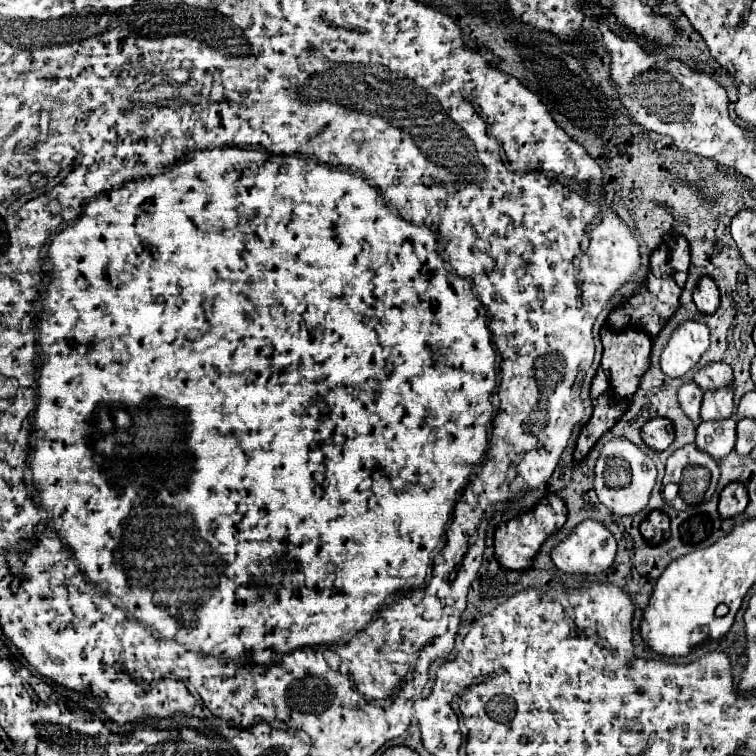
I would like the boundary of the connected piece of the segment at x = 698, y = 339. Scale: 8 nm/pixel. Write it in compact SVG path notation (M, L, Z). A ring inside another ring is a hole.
M685 320L671 334L661 352L661 368L667 376L677 378L687 374L701 354L709 348L709 328L701 322Z

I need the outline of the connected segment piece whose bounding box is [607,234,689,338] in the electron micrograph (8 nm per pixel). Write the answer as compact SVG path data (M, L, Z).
M679 234L665 236L663 242L659 244L659 248L655 248L651 252L647 280L641 284L641 288L631 298L627 298L621 306L617 306L609 314L609 320L607 320L609 326L615 330L621 330L625 326L635 326L635 328L647 332L651 338L655 338L659 334L659 330L665 326L665 322L679 308L679 296L681 296L685 280L687 280L687 270L689 270L687 240L683 240L683 236L679 236Z

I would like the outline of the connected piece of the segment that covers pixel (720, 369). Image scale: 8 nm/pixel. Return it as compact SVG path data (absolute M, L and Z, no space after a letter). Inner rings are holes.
M711 362L705 368L701 368L695 378L693 378L701 390L711 390L711 388L723 388L733 382L733 372L729 364L723 362Z

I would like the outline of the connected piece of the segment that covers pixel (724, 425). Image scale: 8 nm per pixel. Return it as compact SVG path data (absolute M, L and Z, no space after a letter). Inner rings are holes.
M735 418L701 422L697 426L697 448L713 456L715 460L725 458L735 446Z

